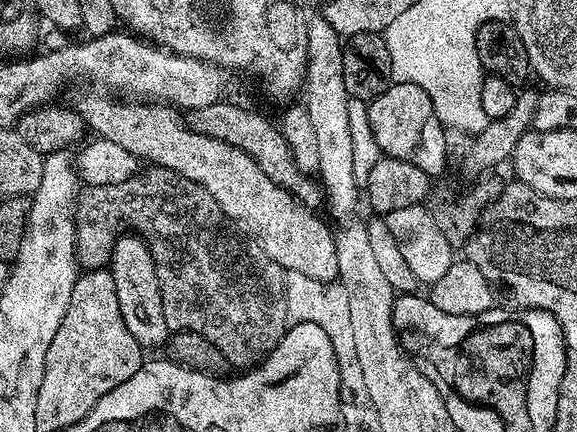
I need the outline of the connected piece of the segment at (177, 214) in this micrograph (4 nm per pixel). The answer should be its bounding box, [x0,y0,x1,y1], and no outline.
[75,166,289,369]

